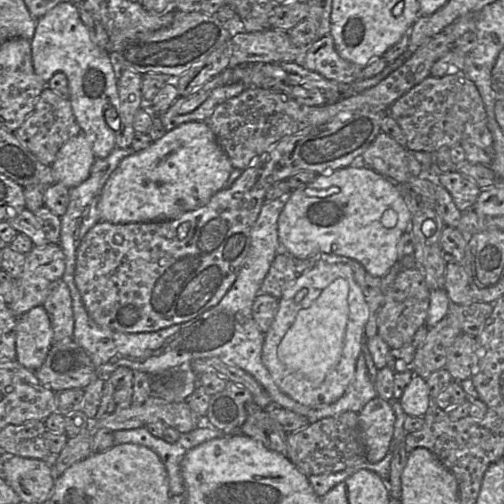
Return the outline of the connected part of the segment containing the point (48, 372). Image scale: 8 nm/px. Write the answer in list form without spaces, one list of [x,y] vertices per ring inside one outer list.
[[[73,338],[53,342],[43,364],[34,373],[42,385],[55,393],[84,389],[99,377],[88,353]]]

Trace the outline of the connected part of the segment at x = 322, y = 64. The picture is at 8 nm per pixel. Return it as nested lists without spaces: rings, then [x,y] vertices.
[[[328,34],[308,46],[304,67],[340,83],[351,84],[360,79],[363,67],[342,58]]]

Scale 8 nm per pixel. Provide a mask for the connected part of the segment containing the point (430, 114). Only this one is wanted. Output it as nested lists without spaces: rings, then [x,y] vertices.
[[[463,71],[441,77],[424,79],[397,99],[389,108],[391,115],[403,130],[409,151],[435,153],[443,146],[460,144],[467,123],[487,122],[481,96],[474,83]]]

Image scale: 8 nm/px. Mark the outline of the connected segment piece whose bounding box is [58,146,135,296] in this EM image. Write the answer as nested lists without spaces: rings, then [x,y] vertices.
[[[131,146],[123,149],[115,147],[106,158],[95,160],[91,167],[89,177],[85,181],[69,189],[69,204],[66,212],[60,217],[61,231],[58,245],[65,255],[65,269],[62,280],[66,283],[71,296],[74,295],[75,290],[78,290],[74,280],[77,249],[87,232],[101,221],[98,203],[103,187],[112,172],[119,165],[120,161],[132,155],[134,152]]]

